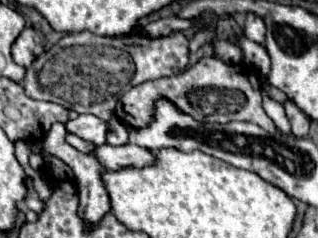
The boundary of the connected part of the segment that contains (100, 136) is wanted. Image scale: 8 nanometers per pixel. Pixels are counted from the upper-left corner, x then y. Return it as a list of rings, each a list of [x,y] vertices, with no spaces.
[[[80,114],[78,118],[68,120],[66,130],[70,134],[80,136],[82,140],[92,142],[92,144],[104,144],[106,142],[106,122],[100,118],[94,118],[92,114]]]

